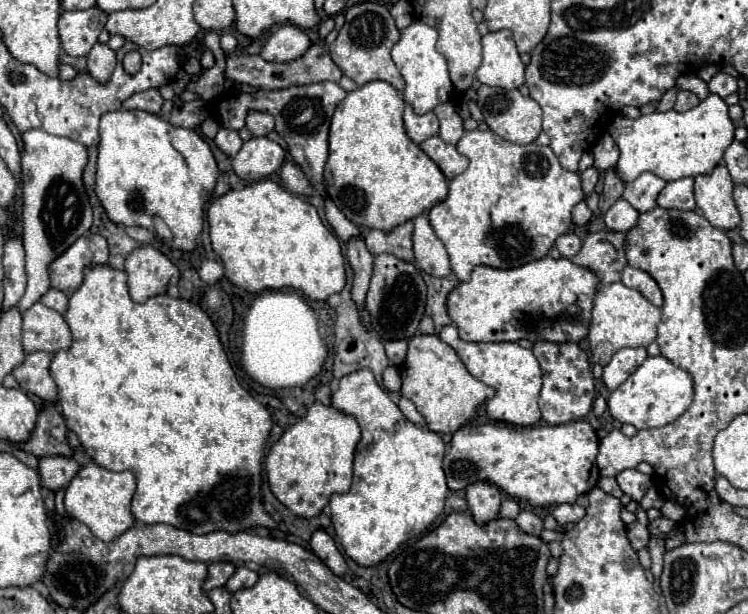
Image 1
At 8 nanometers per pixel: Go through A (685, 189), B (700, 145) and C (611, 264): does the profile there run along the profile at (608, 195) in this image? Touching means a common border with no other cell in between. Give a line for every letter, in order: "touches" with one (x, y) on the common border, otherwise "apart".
A: apart
B: touches (619, 175)
C: apart

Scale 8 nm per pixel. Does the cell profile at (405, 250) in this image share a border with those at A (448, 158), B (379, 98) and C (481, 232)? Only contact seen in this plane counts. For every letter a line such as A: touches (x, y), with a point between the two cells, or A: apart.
A: apart
B: touches (390, 230)
C: apart

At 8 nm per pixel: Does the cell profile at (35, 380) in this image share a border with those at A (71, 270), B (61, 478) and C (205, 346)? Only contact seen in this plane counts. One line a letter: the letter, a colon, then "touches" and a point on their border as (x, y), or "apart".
A: apart
B: apart
C: touches (53, 379)

